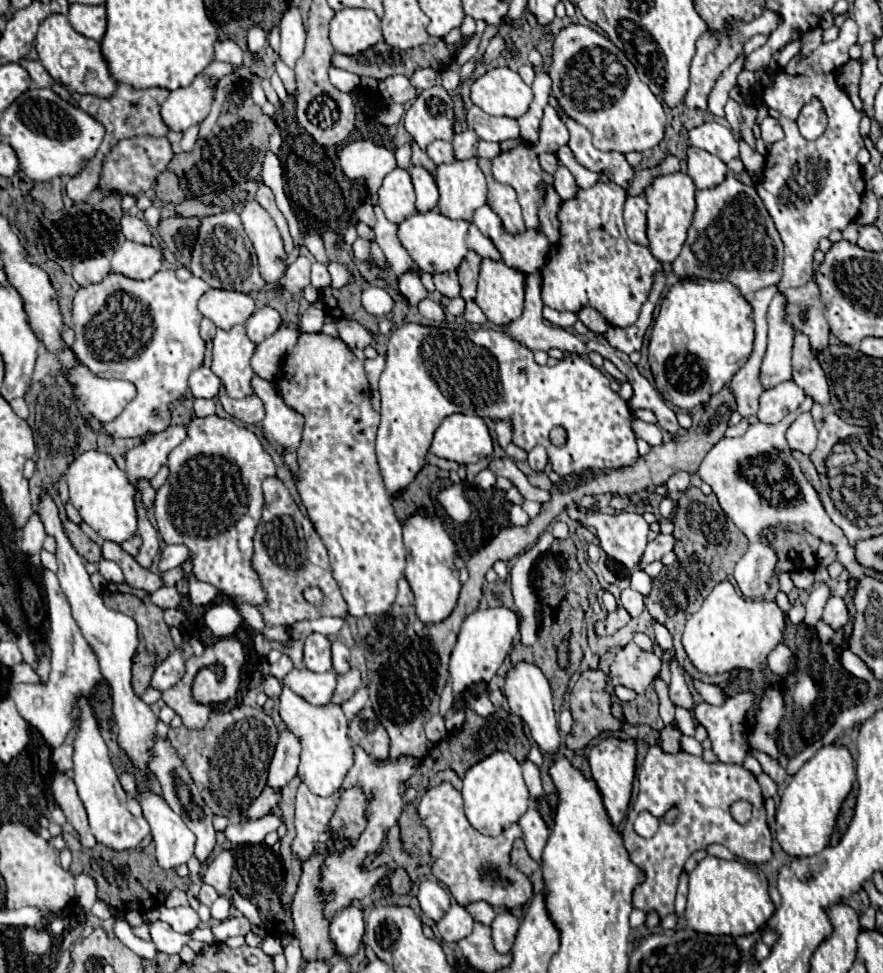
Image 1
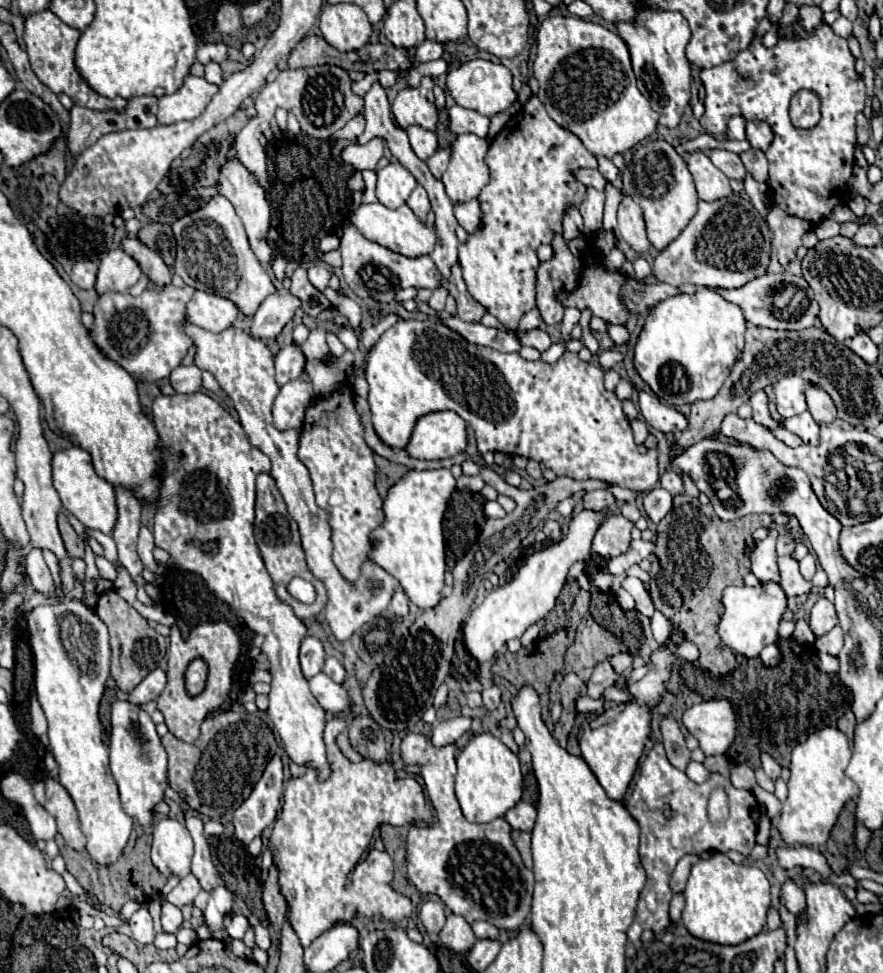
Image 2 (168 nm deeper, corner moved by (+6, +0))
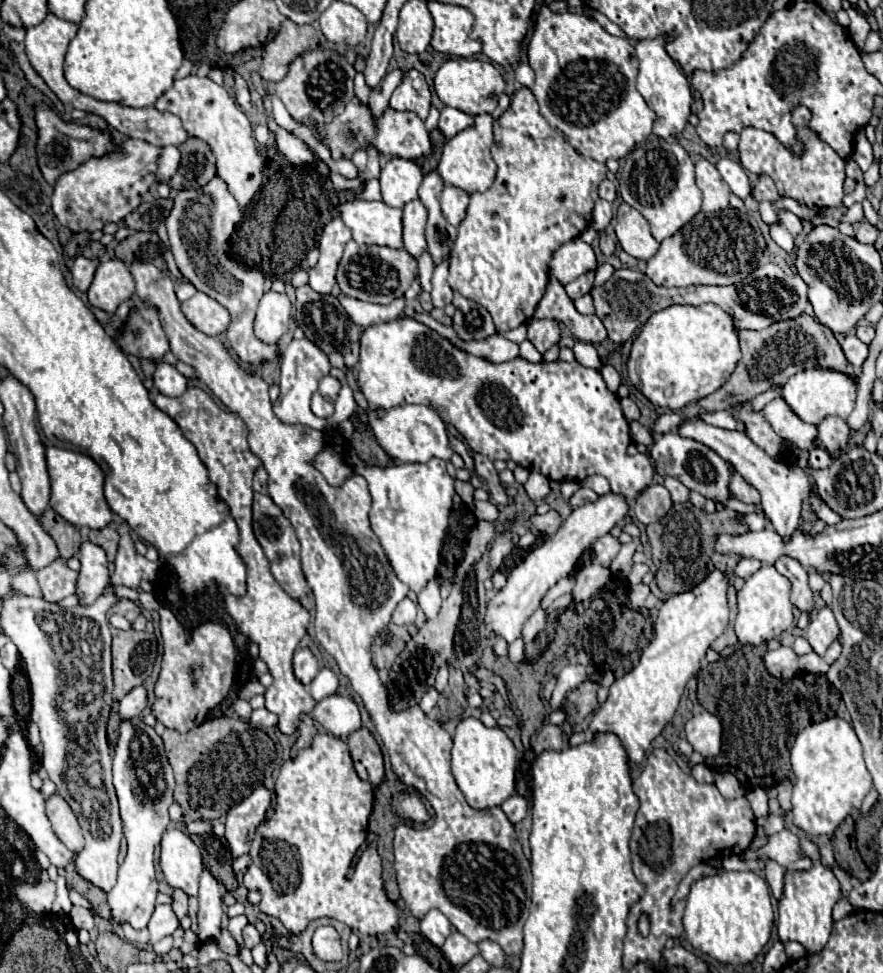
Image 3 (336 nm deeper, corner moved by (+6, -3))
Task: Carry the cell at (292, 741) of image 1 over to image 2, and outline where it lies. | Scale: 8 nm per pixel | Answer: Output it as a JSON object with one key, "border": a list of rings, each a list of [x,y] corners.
{"border":[[[274,757],[256,783],[254,791],[232,813],[232,827],[238,841],[248,845],[252,839],[260,837],[262,831],[276,821],[276,813],[280,807],[280,795],[284,791],[284,771],[280,757]]]}

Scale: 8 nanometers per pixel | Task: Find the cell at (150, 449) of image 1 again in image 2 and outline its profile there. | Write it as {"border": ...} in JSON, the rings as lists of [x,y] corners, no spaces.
{"border":[[[116,487],[116,505],[118,505],[118,521],[114,525],[112,537],[118,547],[118,559],[128,569],[128,573],[136,579],[144,565],[136,553],[136,541],[140,531],[140,501],[132,495],[132,491],[124,487]]]}

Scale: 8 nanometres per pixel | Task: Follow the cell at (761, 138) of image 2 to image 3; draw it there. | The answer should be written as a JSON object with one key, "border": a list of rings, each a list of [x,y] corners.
{"border":[[[797,106],[792,111],[792,121],[798,130],[802,130],[802,142],[806,142],[806,152],[802,158],[792,156],[778,140],[774,134],[758,128],[746,128],[740,134],[740,162],[746,170],[754,174],[768,174],[774,178],[776,188],[782,196],[792,196],[796,200],[802,200],[806,204],[814,206],[826,206],[826,208],[838,208],[842,206],[842,184],[844,184],[844,166],[846,162],[824,142],[820,142],[814,134],[808,130],[808,120],[811,120],[812,113],[805,106]]]}

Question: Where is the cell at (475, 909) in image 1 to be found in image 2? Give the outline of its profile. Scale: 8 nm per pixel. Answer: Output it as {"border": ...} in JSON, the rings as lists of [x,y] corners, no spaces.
{"border":[[[476,921],[472,925],[472,931],[474,931],[476,939],[498,939],[498,929],[486,921]]]}

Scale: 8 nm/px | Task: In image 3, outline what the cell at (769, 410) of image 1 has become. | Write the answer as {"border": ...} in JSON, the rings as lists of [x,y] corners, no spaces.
{"border":[[[810,368],[810,370],[804,370],[804,372],[792,376],[784,384],[782,398],[794,410],[794,414],[798,414],[798,418],[802,418],[804,422],[810,422],[810,424],[818,424],[828,414],[838,414],[842,418],[848,418],[850,412],[854,410],[856,382],[848,376],[832,372],[832,370]]]}

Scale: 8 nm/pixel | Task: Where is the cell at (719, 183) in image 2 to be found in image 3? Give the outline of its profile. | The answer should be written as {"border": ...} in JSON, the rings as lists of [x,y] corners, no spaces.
{"border":[[[700,158],[696,162],[696,184],[704,196],[704,200],[702,200],[704,212],[718,212],[718,210],[728,208],[730,188],[726,186],[722,176],[718,174],[716,166],[704,158]]]}

